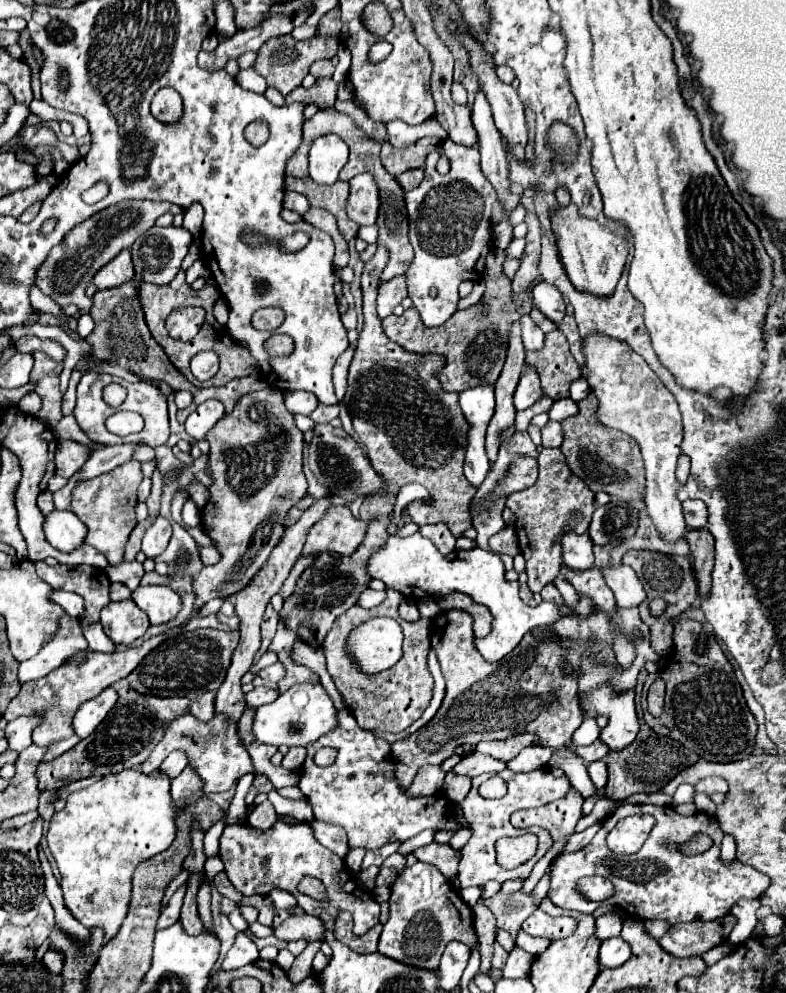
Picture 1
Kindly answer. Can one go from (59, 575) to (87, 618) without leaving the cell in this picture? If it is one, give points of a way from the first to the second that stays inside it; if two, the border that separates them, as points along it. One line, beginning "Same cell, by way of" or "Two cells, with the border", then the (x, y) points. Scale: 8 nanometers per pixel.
Same cell, by way of (89, 597)

